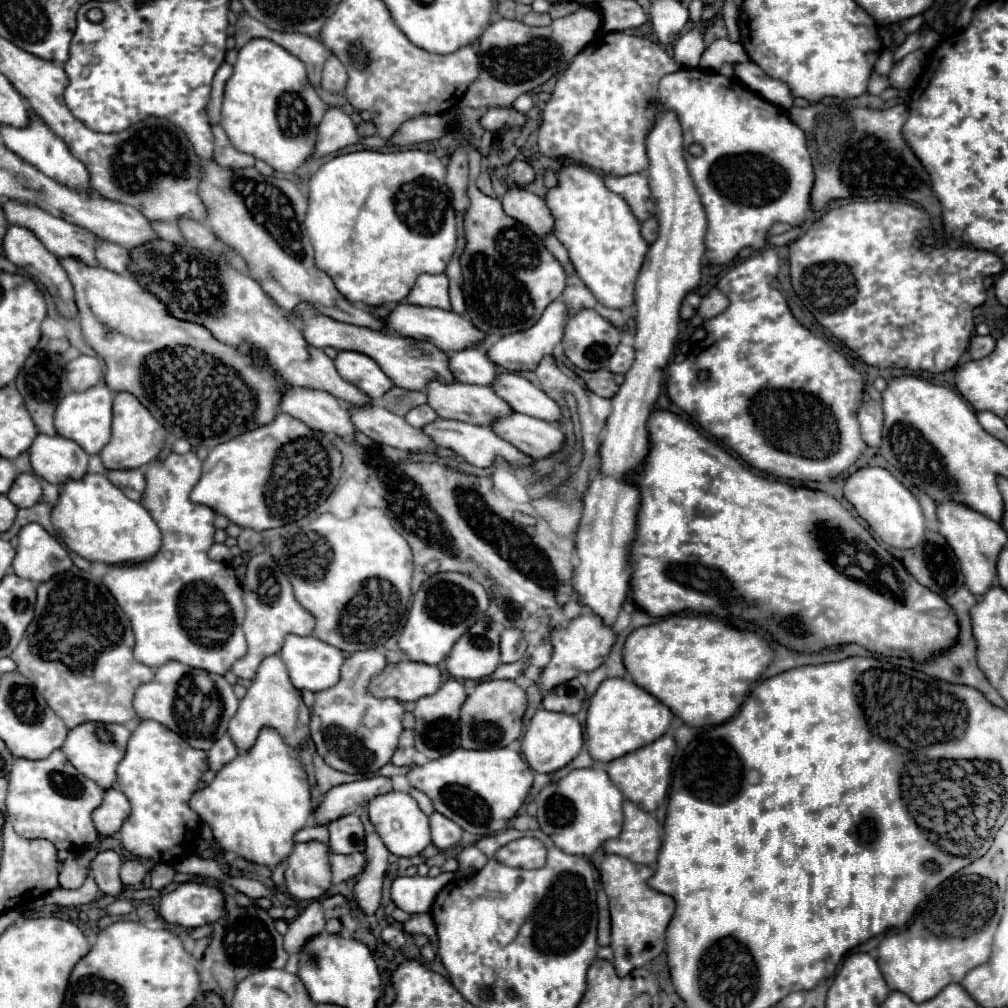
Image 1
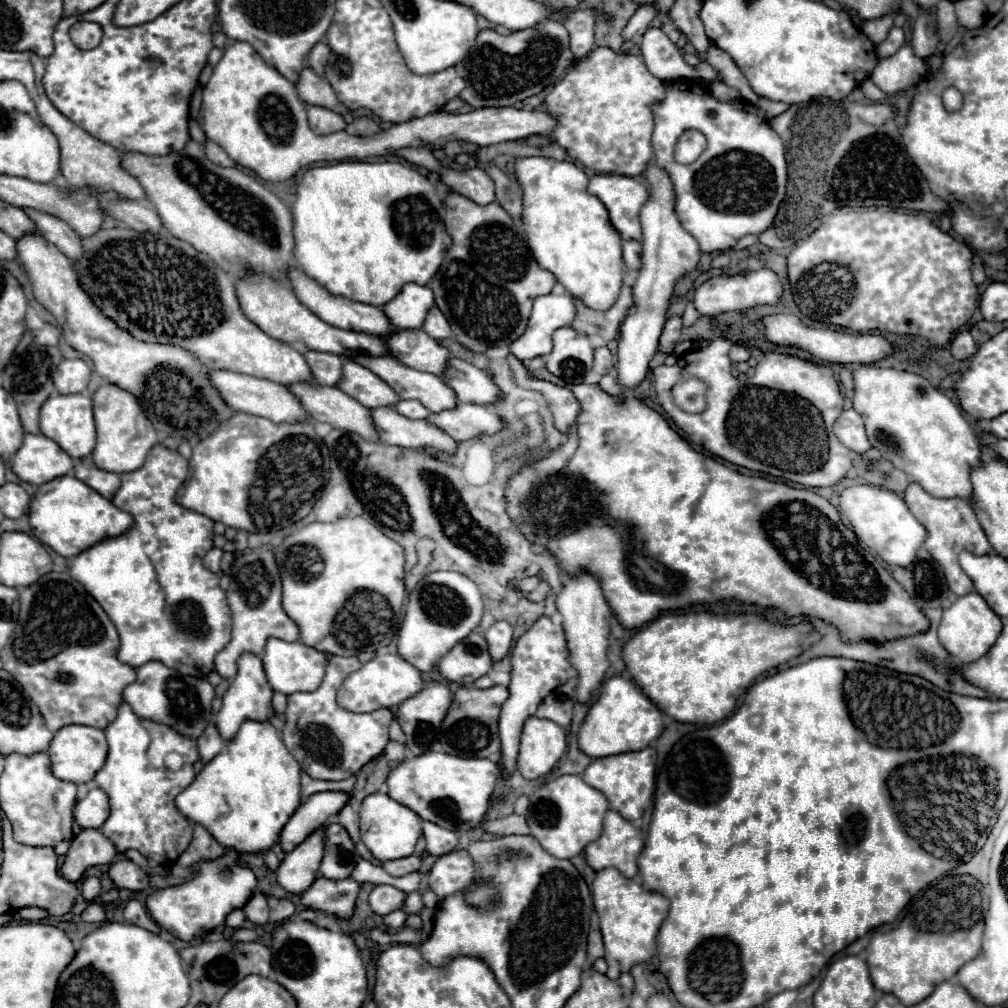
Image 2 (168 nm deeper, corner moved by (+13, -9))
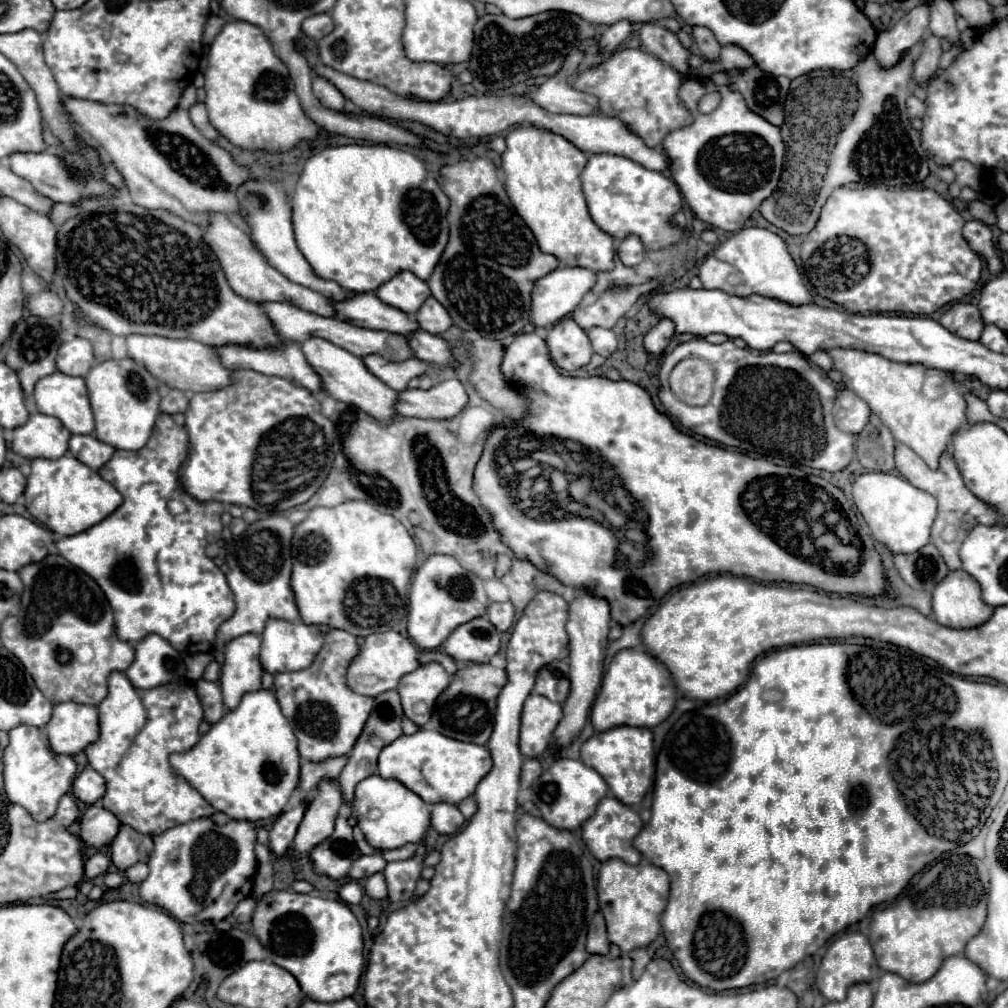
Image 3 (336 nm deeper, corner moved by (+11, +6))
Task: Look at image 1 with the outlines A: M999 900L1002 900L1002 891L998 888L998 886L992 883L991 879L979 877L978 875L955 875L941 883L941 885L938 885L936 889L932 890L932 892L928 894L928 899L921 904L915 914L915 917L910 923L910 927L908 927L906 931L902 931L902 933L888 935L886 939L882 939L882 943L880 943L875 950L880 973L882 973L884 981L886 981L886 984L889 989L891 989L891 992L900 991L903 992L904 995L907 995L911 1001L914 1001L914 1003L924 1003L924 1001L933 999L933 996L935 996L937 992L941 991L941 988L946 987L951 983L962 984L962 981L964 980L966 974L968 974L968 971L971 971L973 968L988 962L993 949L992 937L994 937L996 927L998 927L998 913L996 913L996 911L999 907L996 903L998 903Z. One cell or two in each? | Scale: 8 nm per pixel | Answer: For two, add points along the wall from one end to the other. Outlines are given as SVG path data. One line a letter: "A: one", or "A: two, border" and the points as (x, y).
A: one

